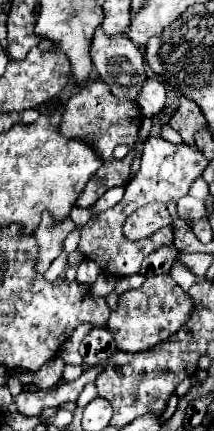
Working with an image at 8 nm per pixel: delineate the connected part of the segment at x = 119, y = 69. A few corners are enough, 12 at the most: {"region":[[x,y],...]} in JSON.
{"region":[[95,30],[89,56],[119,98],[135,100],[143,54],[127,36]]}

